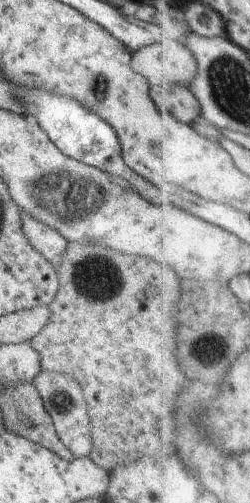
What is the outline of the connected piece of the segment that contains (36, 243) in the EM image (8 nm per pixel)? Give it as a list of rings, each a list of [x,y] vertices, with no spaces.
[[[32,218],[21,220],[21,232],[27,244],[57,270],[68,246],[65,239],[56,230]]]

